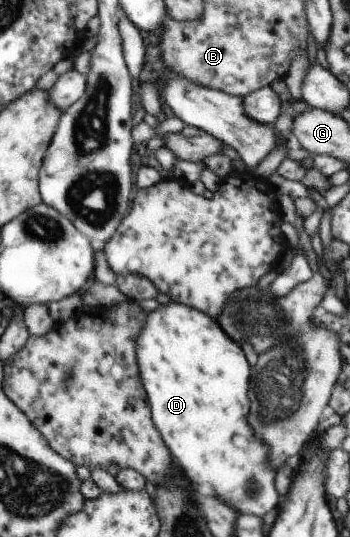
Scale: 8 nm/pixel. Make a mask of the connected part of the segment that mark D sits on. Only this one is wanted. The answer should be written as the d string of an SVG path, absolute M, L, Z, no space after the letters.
M173 302L148 312L146 323L138 335L137 357L153 422L173 455L173 463L180 465L187 480L194 487L209 483L216 498L237 514L262 517L276 509L281 501L274 487L277 470L268 465L268 447L256 439L254 429L248 423L251 367L239 344L209 315Z

